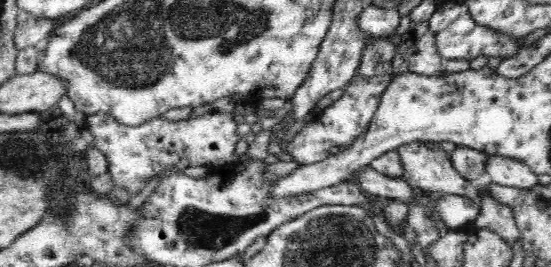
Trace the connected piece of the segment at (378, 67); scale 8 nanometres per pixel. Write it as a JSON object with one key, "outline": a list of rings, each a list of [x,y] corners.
{"outline":[[[383,38],[374,45],[369,45],[362,56],[357,75],[372,77],[393,76],[391,60],[395,54],[395,46],[389,39]]]}

